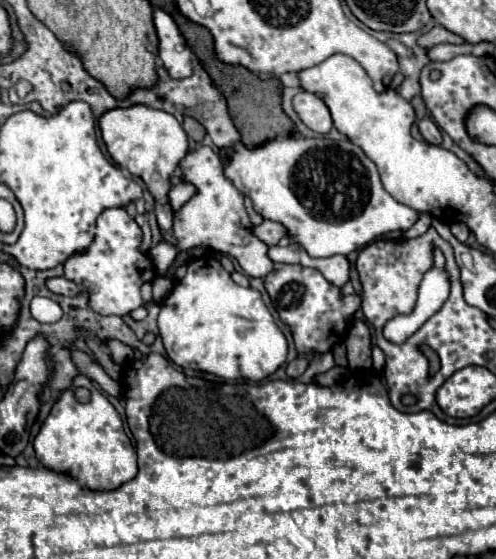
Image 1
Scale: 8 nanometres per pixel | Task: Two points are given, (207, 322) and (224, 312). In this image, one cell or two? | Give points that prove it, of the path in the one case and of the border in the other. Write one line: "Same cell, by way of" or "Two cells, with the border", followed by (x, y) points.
Same cell, by way of (214, 316)

